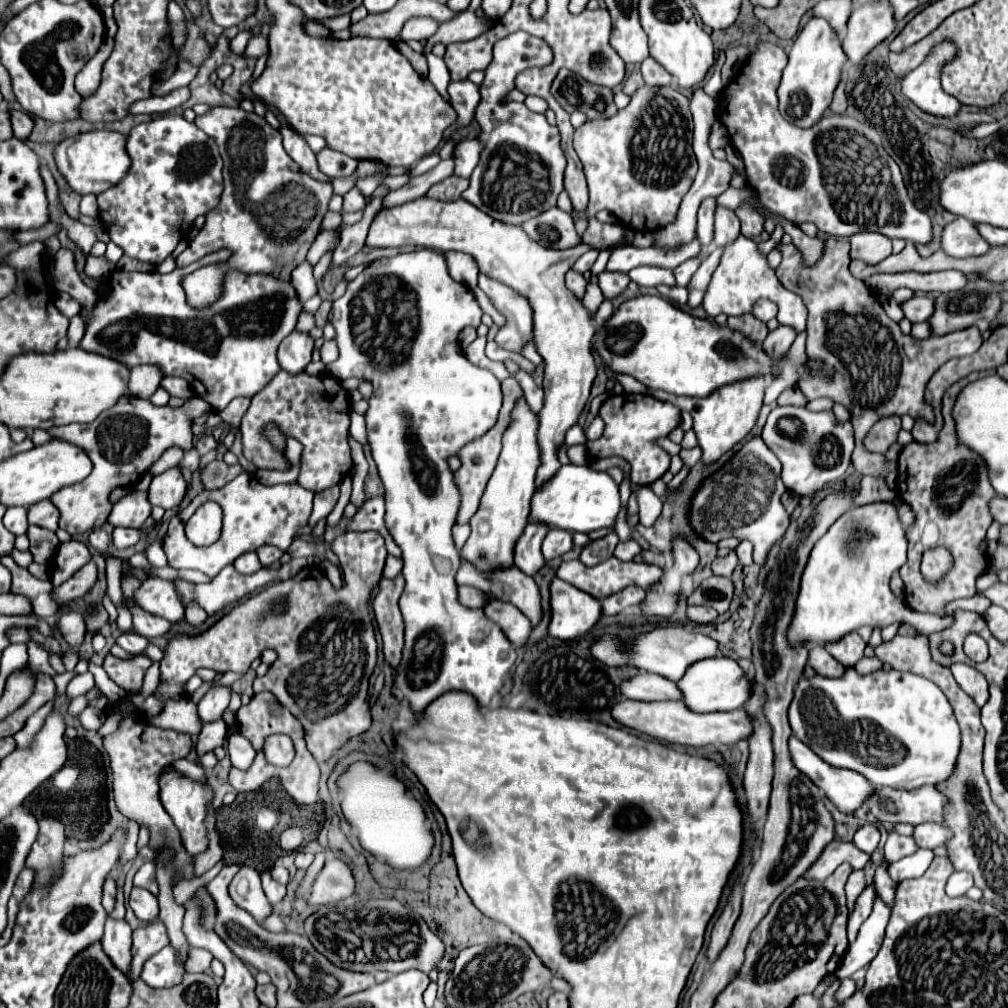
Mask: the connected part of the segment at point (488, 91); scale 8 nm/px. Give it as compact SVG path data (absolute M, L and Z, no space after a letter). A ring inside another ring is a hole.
M514 32L494 44L494 60L486 68L484 82L480 84L482 98L476 106L474 120L480 124L478 140L484 144L484 150L480 152L480 162L462 198L488 216L512 226L520 226L540 212L554 208L564 188L562 176L566 158L560 148L558 128L550 126L544 114L536 114L508 98L520 72L536 66L544 68L552 64L552 60L554 54L544 40L526 32Z

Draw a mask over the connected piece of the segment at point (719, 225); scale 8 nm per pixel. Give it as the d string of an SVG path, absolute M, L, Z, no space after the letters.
M716 208L716 222L714 222L714 246L724 248L732 244L740 236L740 222L734 210Z

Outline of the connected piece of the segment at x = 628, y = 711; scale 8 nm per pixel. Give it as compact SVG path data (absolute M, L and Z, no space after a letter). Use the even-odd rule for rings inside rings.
M624 700L614 708L614 718L638 732L654 736L658 740L666 740L680 746L708 746L708 744L736 744L740 740L748 740L754 732L752 716L746 710L734 712L710 712L696 714L680 700L664 700L664 702L636 702Z

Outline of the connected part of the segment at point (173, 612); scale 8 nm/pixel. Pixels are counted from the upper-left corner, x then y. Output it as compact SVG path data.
M148 578L136 592L132 602L148 614L166 618L170 622L178 622L184 618L184 606L178 602L178 594L174 590L172 580Z

